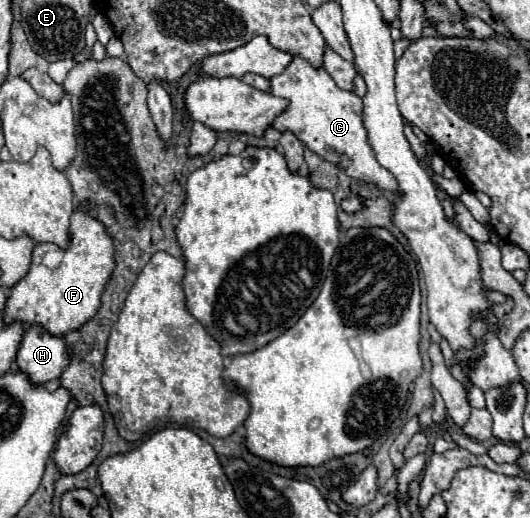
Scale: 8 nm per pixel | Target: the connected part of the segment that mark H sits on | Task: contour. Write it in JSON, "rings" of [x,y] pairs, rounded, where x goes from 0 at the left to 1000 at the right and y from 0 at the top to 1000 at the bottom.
{"rings":[[[58,629],[32,680],[32,707],[43,718],[55,718],[70,741],[85,741],[100,730],[111,730],[130,707],[130,672],[119,649],[100,649],[77,629]]]}

